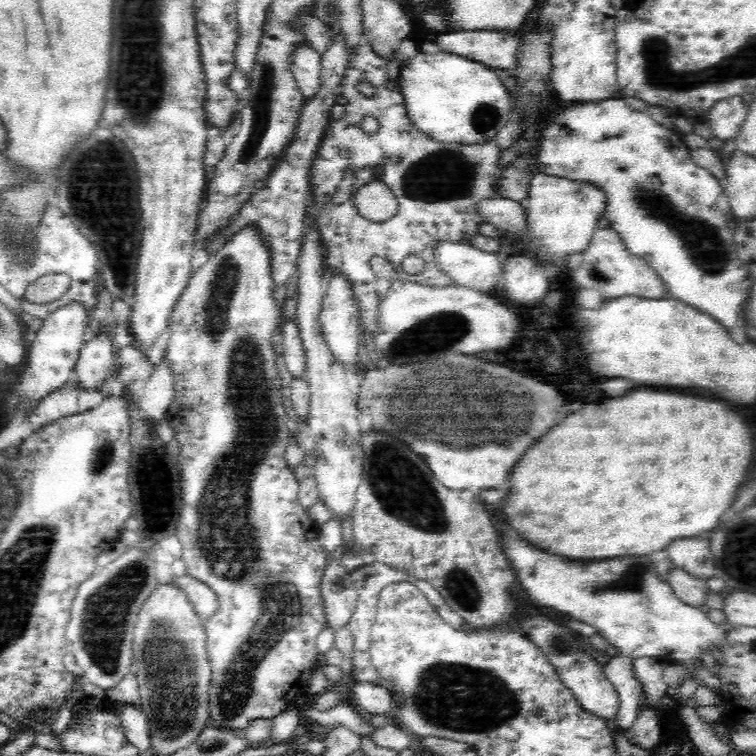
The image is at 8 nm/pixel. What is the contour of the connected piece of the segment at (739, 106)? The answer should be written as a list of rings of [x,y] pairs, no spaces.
[[[730,96],[716,102],[716,106],[710,108],[708,122],[710,128],[714,130],[714,136],[726,142],[738,136],[746,116],[748,116],[748,104],[740,96]]]

